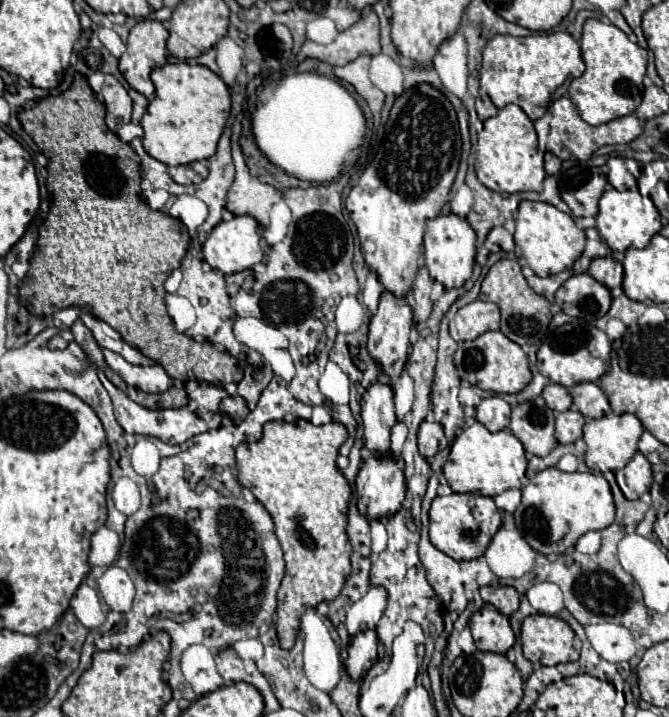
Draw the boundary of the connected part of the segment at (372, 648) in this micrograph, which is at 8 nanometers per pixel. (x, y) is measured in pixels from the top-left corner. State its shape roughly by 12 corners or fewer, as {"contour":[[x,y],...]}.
{"contour":[[376,630],[350,638],[346,672],[360,680],[376,662]]}

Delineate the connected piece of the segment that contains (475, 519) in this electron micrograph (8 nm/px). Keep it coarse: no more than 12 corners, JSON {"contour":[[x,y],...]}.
{"contour":[[480,494],[436,496],[430,542],[482,556],[502,520]]}

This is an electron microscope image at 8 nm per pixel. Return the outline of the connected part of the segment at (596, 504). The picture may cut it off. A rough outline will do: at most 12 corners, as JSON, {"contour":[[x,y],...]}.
{"contour":[[546,468],[514,522],[540,554],[564,554],[614,522],[602,474]]}

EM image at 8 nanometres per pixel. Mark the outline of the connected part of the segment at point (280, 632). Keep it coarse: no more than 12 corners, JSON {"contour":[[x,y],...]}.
{"contour":[[266,422],[238,482],[284,550],[276,632],[338,598],[352,546],[340,422]]}

